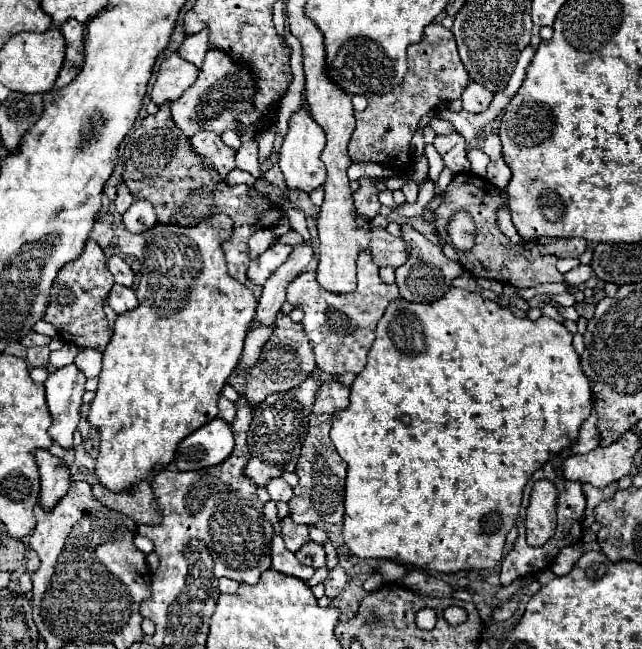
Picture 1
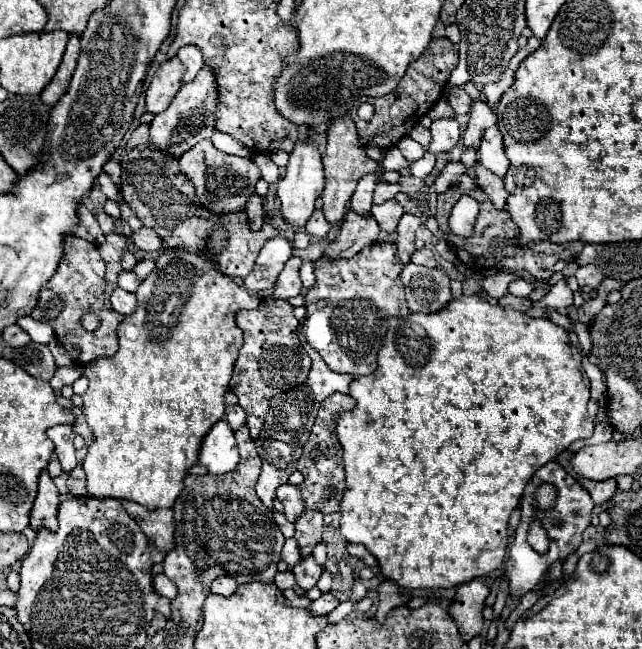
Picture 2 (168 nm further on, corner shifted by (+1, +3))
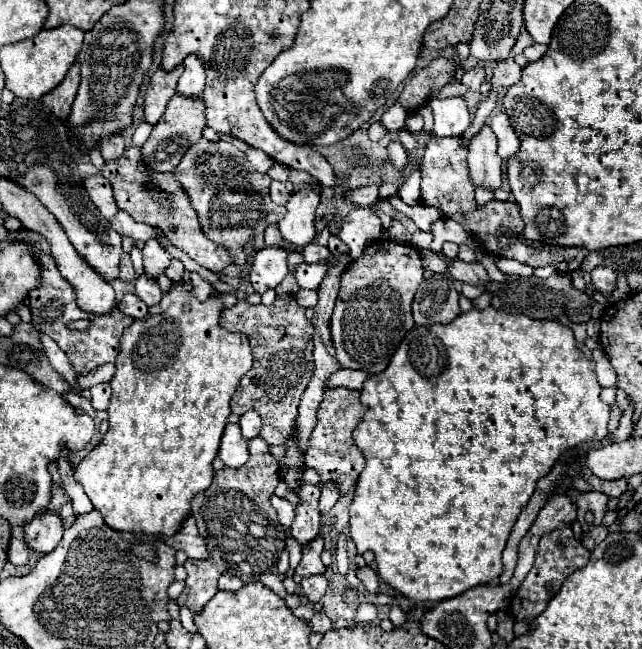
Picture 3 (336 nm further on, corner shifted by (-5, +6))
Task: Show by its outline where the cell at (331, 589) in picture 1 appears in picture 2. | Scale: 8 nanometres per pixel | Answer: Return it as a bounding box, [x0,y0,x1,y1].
[308,593,338,617]

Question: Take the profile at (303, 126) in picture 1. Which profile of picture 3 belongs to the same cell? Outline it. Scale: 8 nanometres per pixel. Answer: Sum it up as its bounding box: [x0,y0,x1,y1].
[278,184,320,246]

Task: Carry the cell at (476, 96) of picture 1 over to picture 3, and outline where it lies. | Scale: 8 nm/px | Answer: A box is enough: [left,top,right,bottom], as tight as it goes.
[468,124,502,190]

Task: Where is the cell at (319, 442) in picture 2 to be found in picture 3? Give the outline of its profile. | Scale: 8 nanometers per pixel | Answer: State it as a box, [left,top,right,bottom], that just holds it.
[306,388,366,494]

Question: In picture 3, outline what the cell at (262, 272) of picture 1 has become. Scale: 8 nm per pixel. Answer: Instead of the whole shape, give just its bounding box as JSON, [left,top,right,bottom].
[248,246,288,294]

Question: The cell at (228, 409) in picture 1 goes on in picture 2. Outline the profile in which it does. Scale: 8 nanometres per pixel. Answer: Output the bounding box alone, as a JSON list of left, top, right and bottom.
[226,405,246,431]

